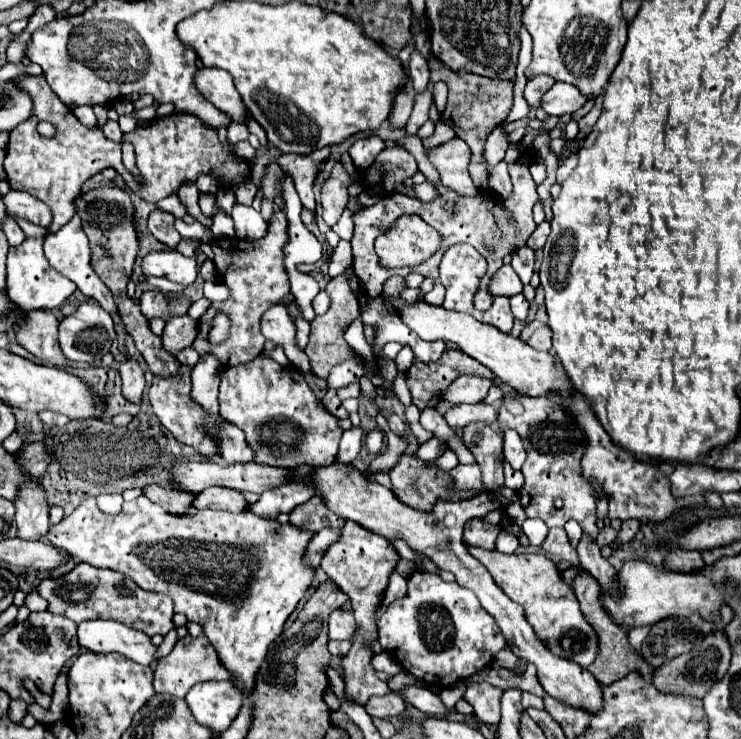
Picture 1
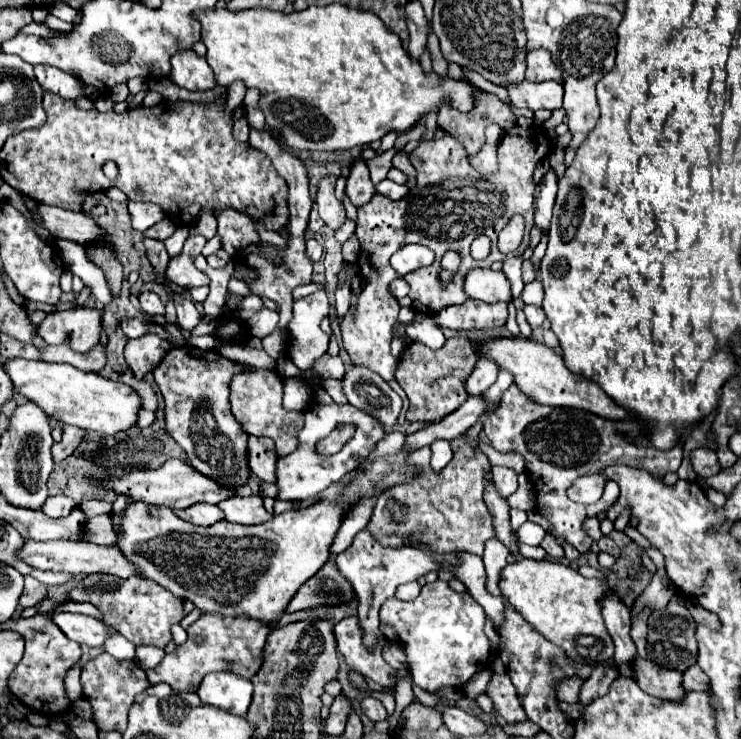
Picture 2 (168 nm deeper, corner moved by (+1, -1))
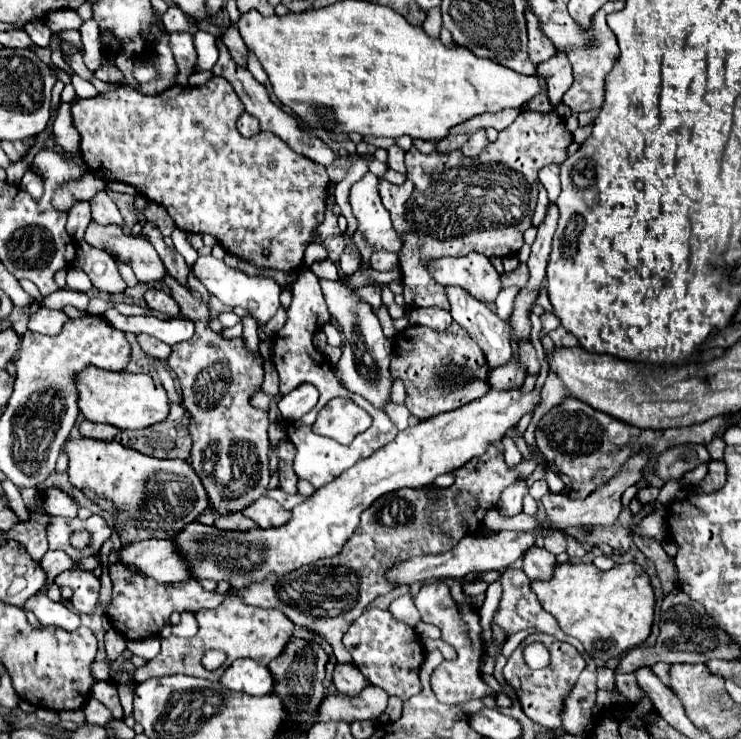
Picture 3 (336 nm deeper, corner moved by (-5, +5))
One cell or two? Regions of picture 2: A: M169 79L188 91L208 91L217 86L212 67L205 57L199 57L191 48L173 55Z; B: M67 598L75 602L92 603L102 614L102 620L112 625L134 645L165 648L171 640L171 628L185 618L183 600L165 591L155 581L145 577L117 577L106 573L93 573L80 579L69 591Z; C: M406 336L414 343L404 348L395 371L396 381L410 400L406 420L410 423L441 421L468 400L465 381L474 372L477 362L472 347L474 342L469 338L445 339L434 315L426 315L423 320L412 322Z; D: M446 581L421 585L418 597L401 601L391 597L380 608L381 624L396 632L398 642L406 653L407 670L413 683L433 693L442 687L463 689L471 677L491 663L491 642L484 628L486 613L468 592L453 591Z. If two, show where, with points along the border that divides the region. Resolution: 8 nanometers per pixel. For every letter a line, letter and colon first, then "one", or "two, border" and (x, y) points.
A: one
B: one
C: two, border (446, 339), (438, 350), (434, 350), (417, 341), (414, 342)
D: one

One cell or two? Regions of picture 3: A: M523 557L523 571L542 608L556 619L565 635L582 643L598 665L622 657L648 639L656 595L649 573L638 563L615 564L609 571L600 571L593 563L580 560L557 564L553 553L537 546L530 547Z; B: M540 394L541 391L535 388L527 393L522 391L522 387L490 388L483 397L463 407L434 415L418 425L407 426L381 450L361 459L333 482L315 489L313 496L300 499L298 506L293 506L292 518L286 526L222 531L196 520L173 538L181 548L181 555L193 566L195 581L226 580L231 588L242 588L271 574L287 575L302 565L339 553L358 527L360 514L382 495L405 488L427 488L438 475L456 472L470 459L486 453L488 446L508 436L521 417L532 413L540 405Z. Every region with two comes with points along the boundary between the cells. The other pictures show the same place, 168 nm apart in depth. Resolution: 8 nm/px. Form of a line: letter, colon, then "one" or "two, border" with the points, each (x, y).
A: two, border (557, 564), (553, 568), (553, 574), (548, 579), (531, 582)
B: one

